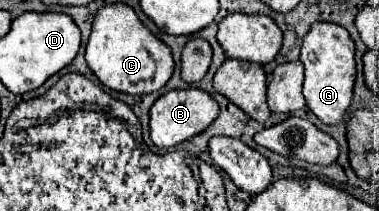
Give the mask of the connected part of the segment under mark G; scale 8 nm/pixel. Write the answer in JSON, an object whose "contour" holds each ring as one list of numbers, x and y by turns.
{"contour":[[313,24,309,34,303,38,299,60,305,66,303,96,307,100,307,106,323,124,339,124,353,100,353,86,357,74,355,42,351,40,349,32,345,28,339,28,339,24]]}

